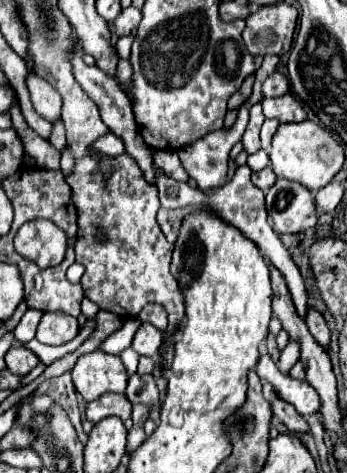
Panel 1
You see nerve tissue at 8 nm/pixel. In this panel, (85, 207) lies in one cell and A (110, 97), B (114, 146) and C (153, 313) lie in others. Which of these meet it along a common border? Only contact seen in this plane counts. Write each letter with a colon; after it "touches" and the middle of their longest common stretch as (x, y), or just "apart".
A: touches (139, 168)
B: touches (112, 155)
C: touches (163, 308)

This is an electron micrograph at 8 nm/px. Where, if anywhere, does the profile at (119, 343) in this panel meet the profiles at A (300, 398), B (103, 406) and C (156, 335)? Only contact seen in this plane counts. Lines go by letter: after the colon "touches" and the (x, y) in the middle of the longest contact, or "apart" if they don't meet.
A: apart
B: apart
C: touches (134, 334)

